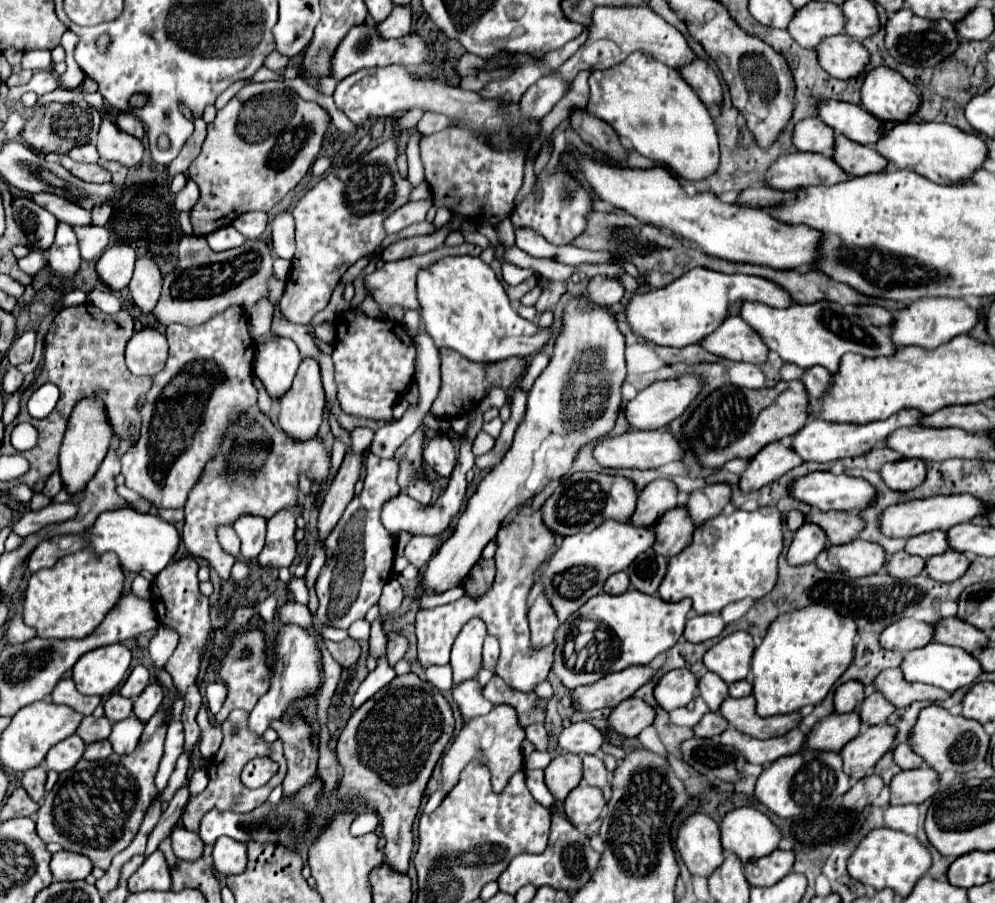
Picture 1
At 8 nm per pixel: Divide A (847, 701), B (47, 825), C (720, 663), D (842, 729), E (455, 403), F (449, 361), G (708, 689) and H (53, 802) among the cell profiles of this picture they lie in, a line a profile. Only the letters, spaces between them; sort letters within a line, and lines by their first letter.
A
B H
C
D
E F
G

